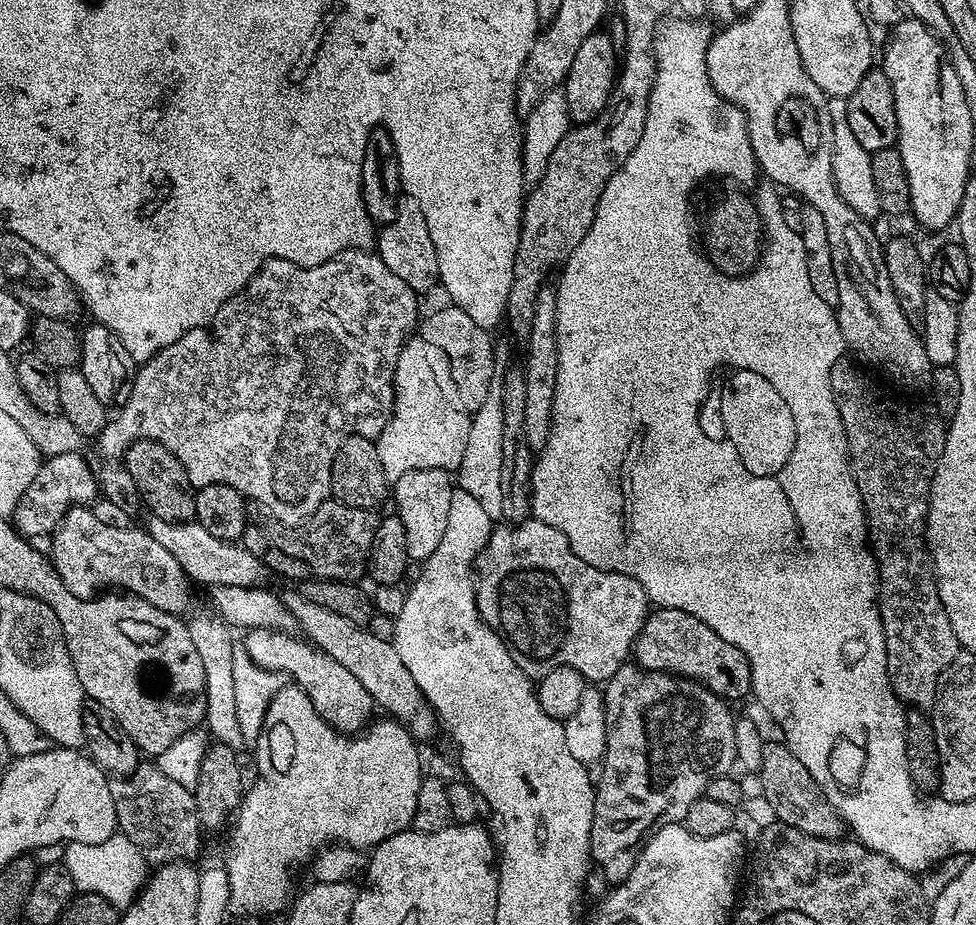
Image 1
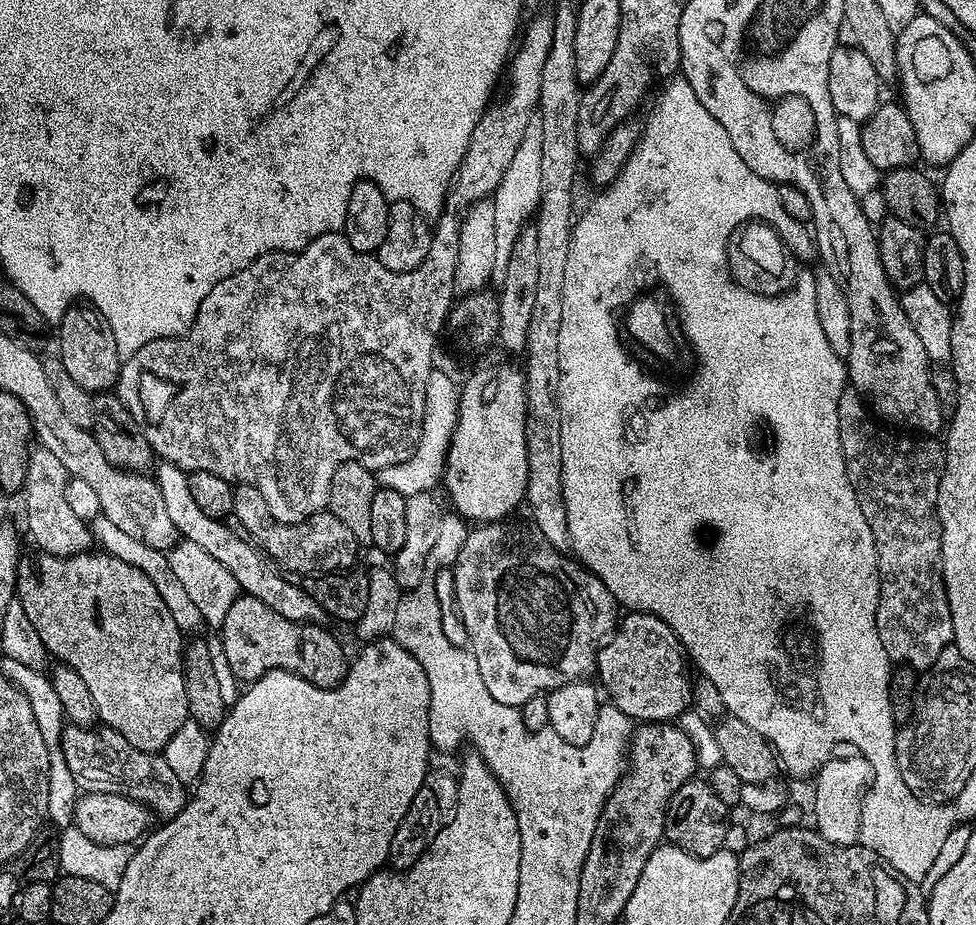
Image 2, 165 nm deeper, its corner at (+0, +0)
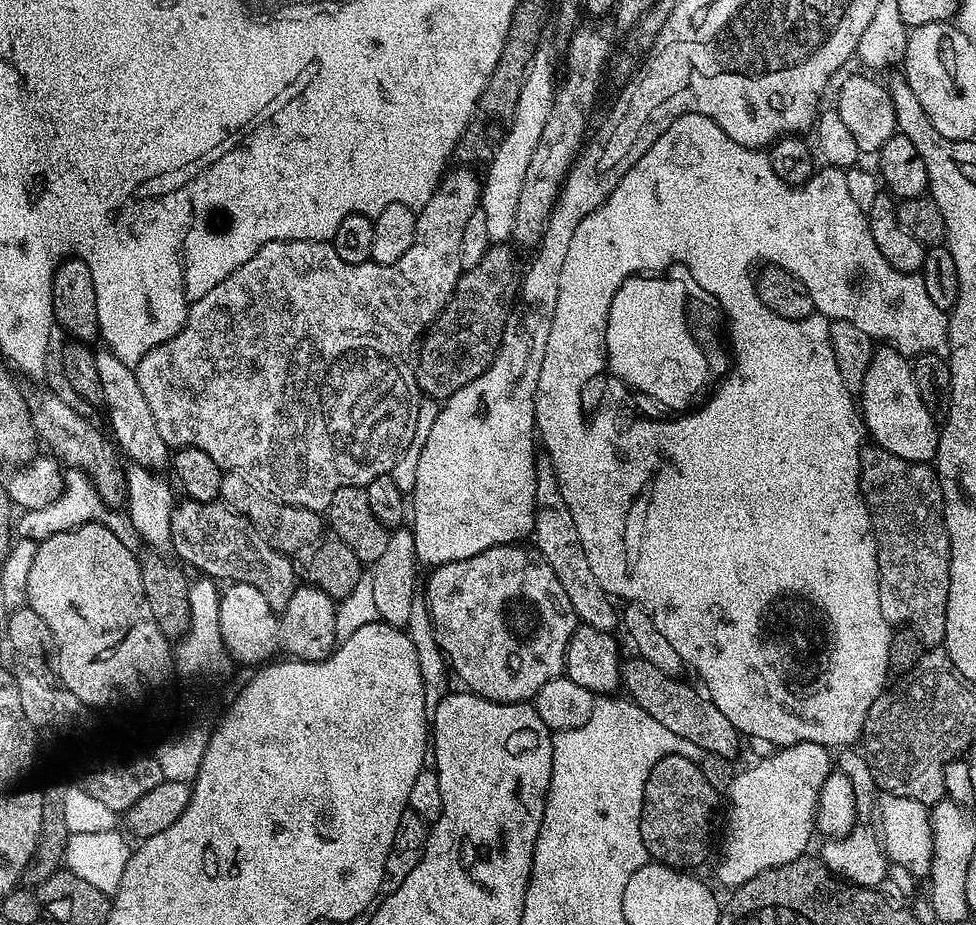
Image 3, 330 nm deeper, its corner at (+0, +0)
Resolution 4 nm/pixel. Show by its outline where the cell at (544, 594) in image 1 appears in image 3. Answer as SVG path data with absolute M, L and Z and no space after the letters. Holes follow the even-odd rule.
M519 543L514 544L503 544L502 546L494 546L490 550L482 550L482 554L474 554L474 558L462 558L461 560L455 560L449 564L442 564L431 569L432 577L428 580L428 596L426 595L426 603L428 606L428 617L432 623L432 637L436 640L436 645L440 648L441 652L444 654L444 659L450 665L451 671L454 673L456 671L456 676L461 680L463 687L469 692L476 693L477 696L486 698L487 700L493 700L499 704L523 704L525 702L535 701L538 690L542 690L542 686L546 686L546 682L550 682L555 678L555 676L561 675L564 672L564 655L568 649L568 643L572 637L572 633L576 631L578 627L578 621L574 610L570 606L570 598L566 598L566 590L562 590L562 582L558 582L558 578L554 574L554 570L550 570L550 566L545 562L544 557L540 555L539 552L533 550L531 547L524 548L528 546L521 546Z

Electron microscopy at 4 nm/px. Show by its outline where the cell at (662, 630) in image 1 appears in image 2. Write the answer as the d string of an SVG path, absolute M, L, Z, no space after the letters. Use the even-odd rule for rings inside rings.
M628 610L619 617L612 635L601 644L600 651L596 653L595 675L600 676L598 684L603 695L622 714L626 714L629 720L659 724L675 721L689 711L692 704L693 681L688 680L687 667L689 668L686 653L680 647L680 640L672 633L672 628L666 626L666 622L662 622L662 618L649 612Z

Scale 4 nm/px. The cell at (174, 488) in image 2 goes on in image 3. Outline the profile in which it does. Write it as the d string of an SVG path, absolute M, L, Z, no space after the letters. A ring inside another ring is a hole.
M107 350L97 351L94 359L100 379L102 404L108 407L108 424L112 427L110 436L115 447L125 457L128 455L132 462L139 462L156 470L160 470L163 464L165 467L170 460L170 449L162 434L158 434L158 422L154 422L154 414L150 414L146 394L142 394L142 386L138 386L135 371L118 362L115 354Z

